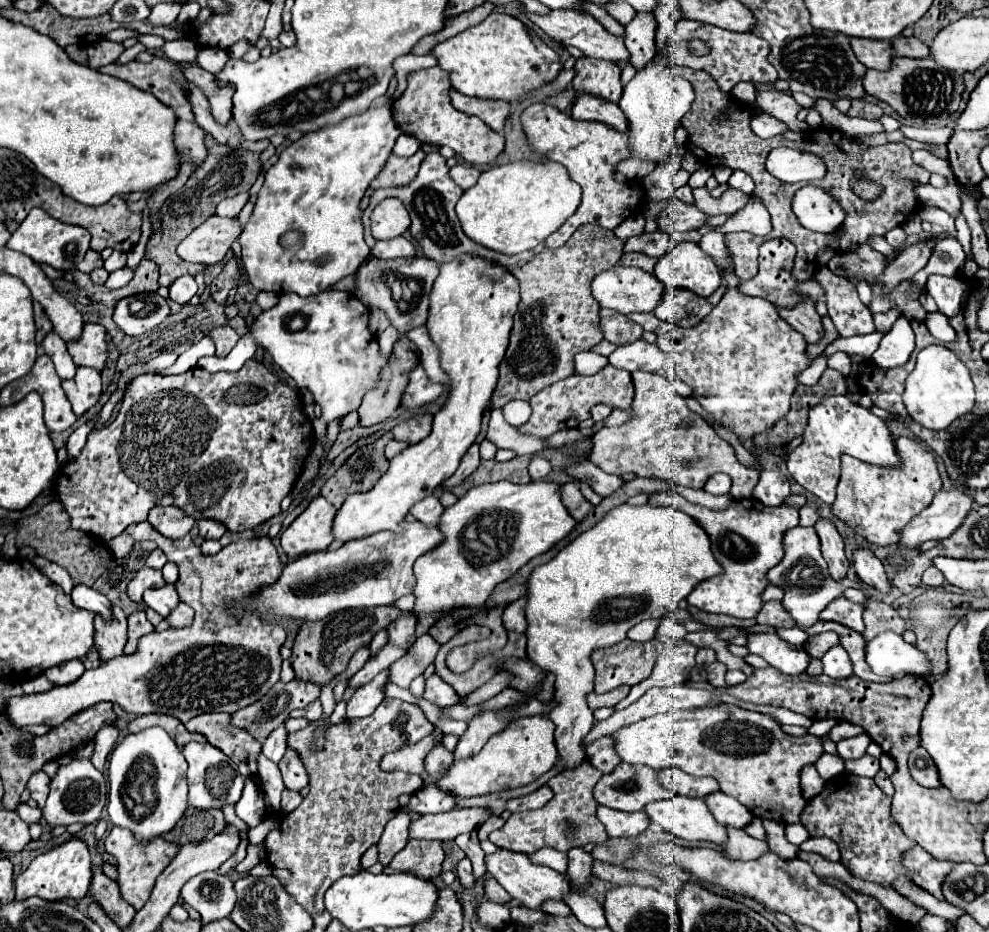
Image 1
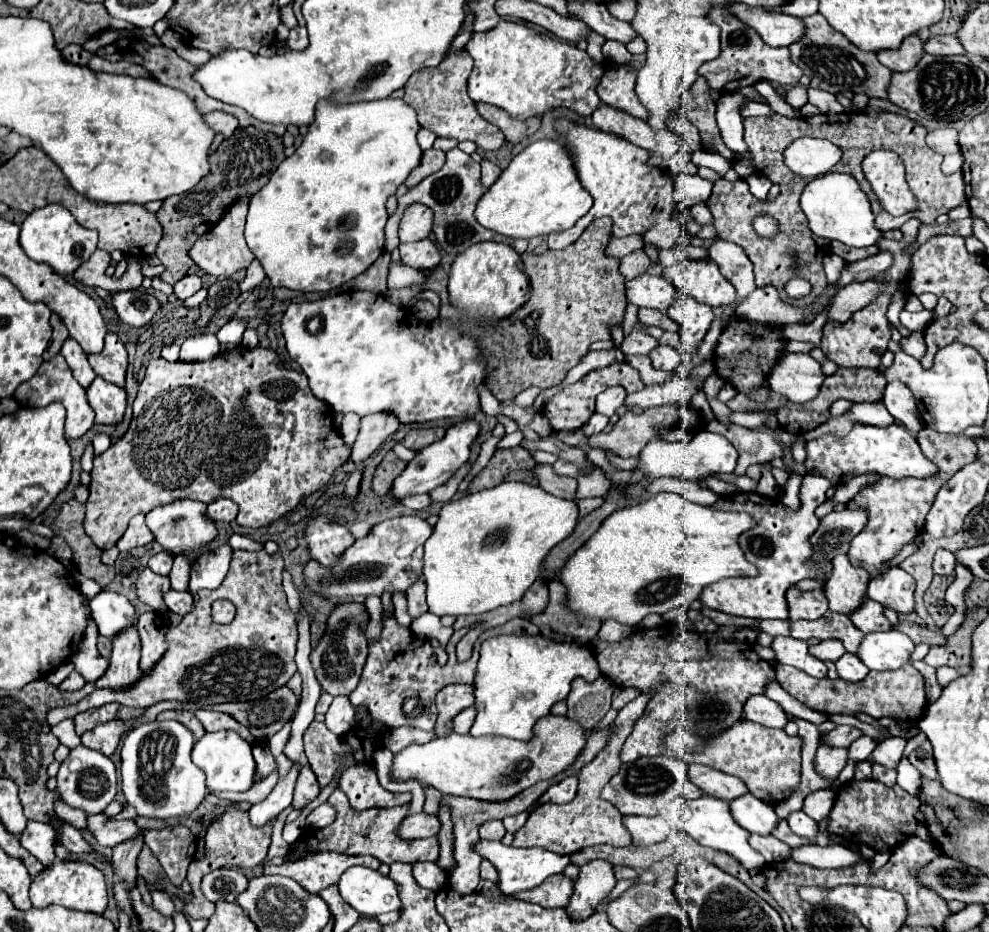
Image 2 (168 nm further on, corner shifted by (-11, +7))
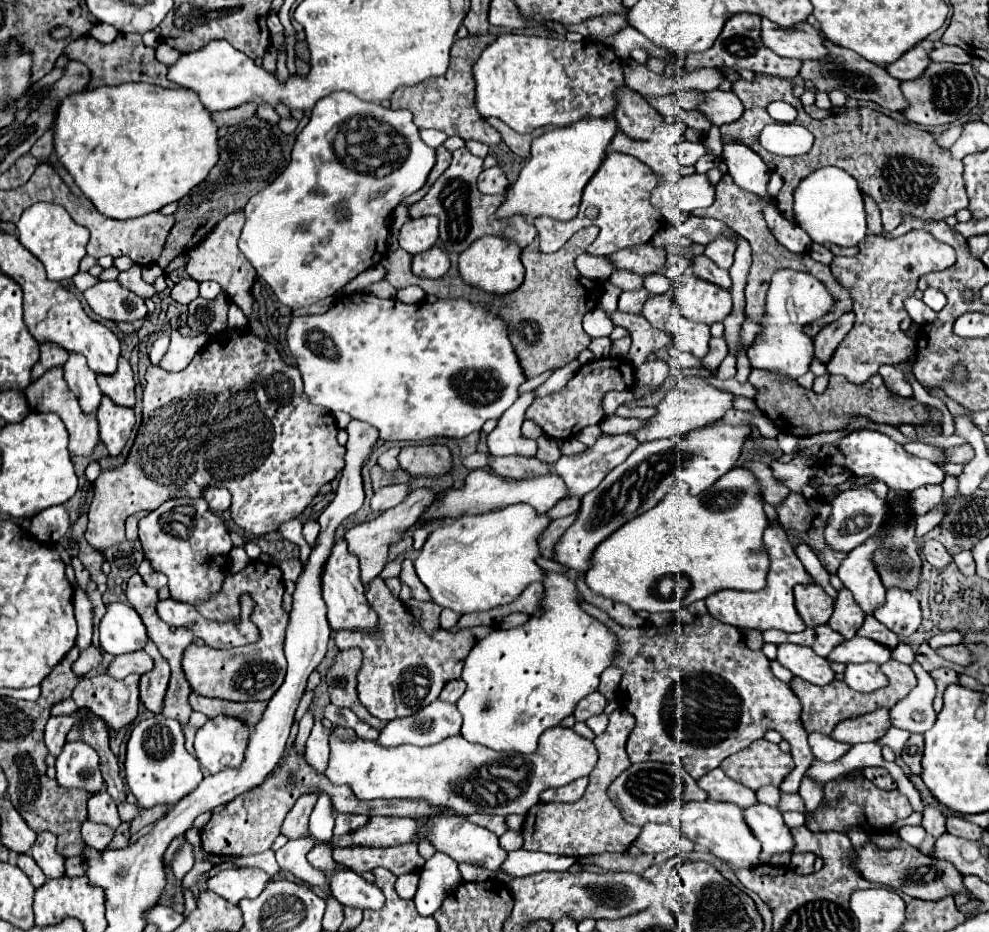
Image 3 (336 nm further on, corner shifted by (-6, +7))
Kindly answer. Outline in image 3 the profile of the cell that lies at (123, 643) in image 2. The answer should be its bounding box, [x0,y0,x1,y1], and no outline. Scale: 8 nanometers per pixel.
[71,674,139,732]

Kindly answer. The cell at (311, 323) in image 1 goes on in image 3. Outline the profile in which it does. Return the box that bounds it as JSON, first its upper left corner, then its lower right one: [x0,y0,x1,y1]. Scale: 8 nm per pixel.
[287,294,527,442]

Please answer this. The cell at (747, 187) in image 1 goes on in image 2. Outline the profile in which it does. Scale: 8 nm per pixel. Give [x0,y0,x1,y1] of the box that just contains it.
[746,172,772,200]

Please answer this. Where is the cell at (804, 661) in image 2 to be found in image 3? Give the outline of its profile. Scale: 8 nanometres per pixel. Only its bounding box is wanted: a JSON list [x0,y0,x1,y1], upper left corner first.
[777,644,835,686]

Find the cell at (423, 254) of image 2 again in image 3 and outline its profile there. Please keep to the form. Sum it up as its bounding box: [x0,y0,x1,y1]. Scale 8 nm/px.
[411,246,449,280]

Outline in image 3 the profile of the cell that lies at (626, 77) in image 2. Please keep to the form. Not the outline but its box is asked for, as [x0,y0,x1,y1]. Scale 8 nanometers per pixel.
[615,88,663,140]

